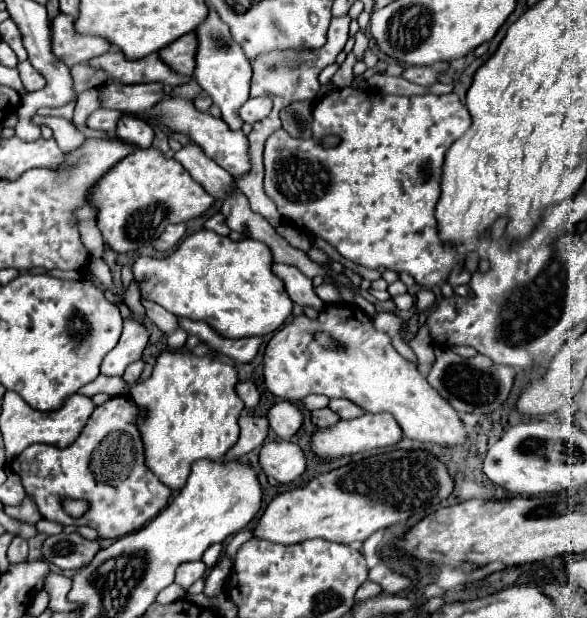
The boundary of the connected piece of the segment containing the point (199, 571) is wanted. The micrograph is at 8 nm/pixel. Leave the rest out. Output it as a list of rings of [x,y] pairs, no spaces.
[[[185,562],[177,568],[175,584],[179,584],[183,590],[189,590],[189,586],[199,578],[203,578],[205,574],[207,574],[207,566],[203,562]]]

